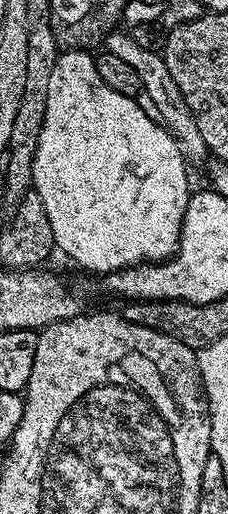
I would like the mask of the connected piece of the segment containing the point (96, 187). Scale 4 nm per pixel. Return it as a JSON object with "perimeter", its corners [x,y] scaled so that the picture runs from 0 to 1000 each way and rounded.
{"perimeter":[[[294,95],[259,101],[211,161],[211,208],[193,208],[193,239],[175,247],[175,274],[158,278],[158,305],[140,317],[140,348],[149,350],[140,368],[167,377],[175,395],[193,395],[211,434],[228,434],[241,479],[259,486],[276,484],[351,521],[399,523],[434,535],[500,531],[518,523],[553,523],[566,516],[719,508],[732,500],[754,500],[781,486],[807,411],[833,393],[842,362],[833,362],[833,344],[816,339],[825,315],[798,304],[781,276],[654,218],[640,222],[601,204],[605,200],[592,191],[526,185],[526,177],[491,177],[491,169],[474,169],[474,161],[439,154],[439,138],[421,138],[412,111],[382,97]]]}

